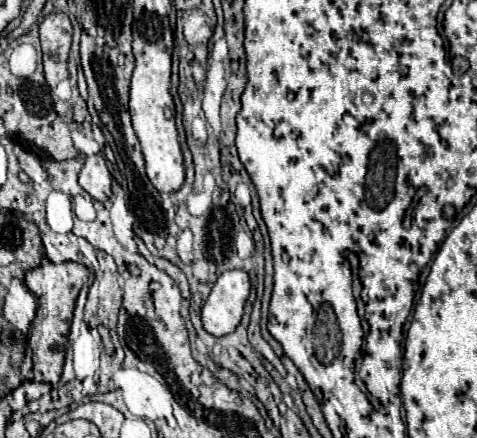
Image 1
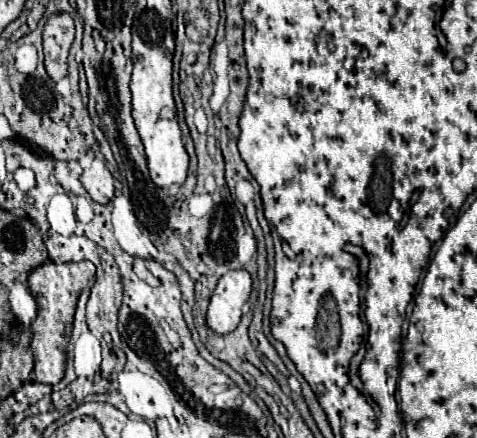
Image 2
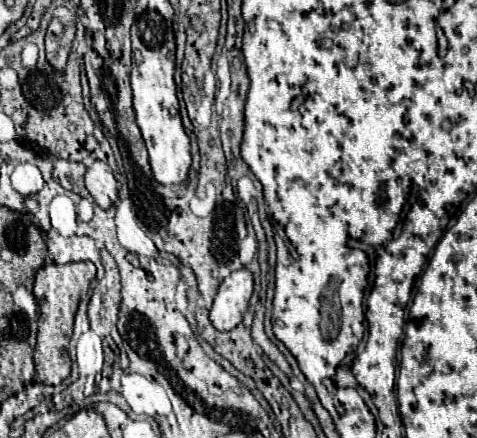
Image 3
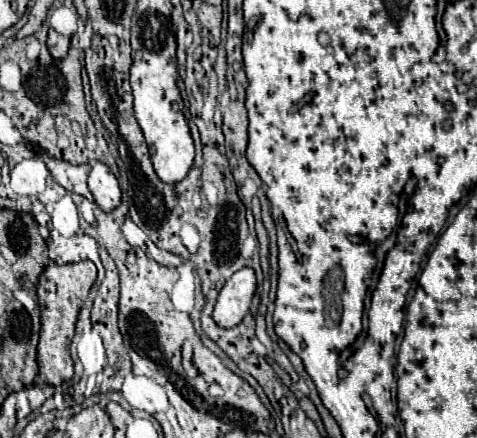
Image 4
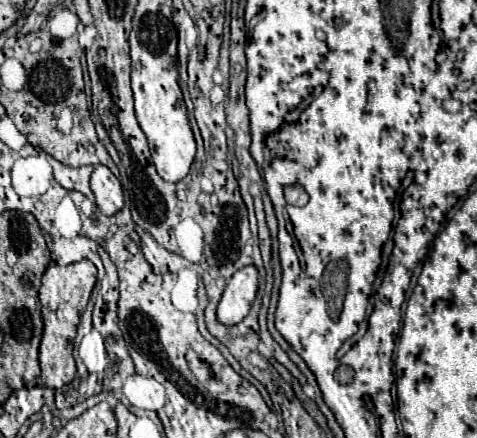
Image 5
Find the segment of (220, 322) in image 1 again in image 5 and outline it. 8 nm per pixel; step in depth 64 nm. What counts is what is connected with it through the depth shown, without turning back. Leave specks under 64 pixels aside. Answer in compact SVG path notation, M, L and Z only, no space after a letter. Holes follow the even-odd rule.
M244 266L228 280L222 300L218 304L218 320L226 326L234 326L246 318L258 292L258 270L256 266Z

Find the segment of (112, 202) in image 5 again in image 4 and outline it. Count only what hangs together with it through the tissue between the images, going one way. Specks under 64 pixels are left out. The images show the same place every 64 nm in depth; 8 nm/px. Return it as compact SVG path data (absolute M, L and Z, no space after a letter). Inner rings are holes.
M102 162L92 164L92 172L88 176L88 188L96 200L96 204L104 212L112 212L116 206L120 206L122 190L116 180L116 176L110 172L110 168Z

